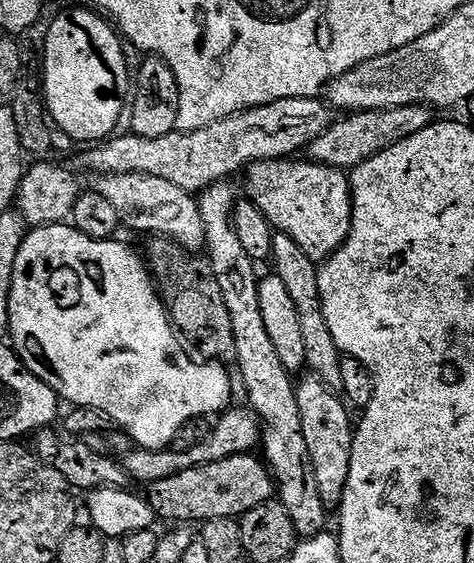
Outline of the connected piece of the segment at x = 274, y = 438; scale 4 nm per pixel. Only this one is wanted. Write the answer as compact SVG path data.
M245 255L243 266L231 274L225 282L214 278L223 295L229 312L236 348L235 368L239 370L241 382L247 392L250 411L258 418L261 426L261 453L277 489L277 498L284 510L294 520L297 533L303 538L318 535L325 522L327 508L321 503L317 488L310 484L300 416L295 396L295 386L290 373L279 362L277 351L263 326L262 312L259 310L256 265Z

